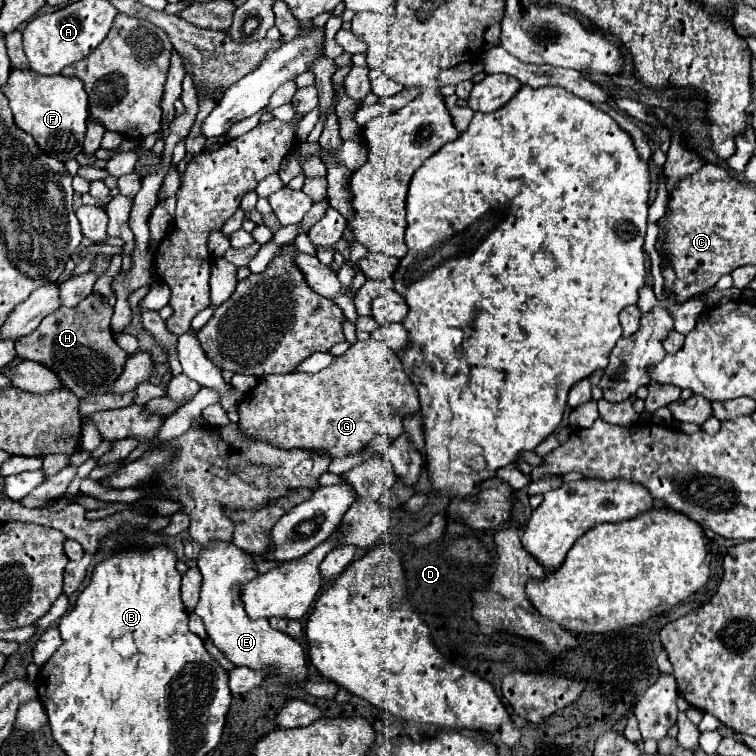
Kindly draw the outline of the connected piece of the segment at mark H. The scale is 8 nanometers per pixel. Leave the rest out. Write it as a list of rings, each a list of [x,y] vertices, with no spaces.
[[[95,294],[81,300],[77,308],[61,306],[57,312],[45,316],[35,332],[15,342],[17,356],[49,366],[61,378],[63,386],[79,398],[87,394],[105,394],[109,384],[121,374],[127,360],[127,352],[121,350],[113,338],[109,326],[111,316],[113,308]]]

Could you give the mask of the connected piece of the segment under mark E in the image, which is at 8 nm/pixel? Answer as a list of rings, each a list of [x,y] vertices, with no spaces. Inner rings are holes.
[[[211,540],[199,554],[197,566],[203,574],[201,582],[201,596],[199,604],[195,608],[195,614],[201,616],[207,636],[211,642],[237,666],[249,666],[249,668],[265,668],[275,666],[277,676],[287,676],[293,682],[299,682],[305,678],[305,658],[303,648],[297,640],[291,636],[285,636],[283,632],[277,632],[271,628],[267,618],[249,618],[245,612],[245,604],[241,600],[241,586],[245,586],[251,578],[255,578],[259,572],[255,570],[255,560],[245,550],[237,548],[231,542],[223,540]]]

